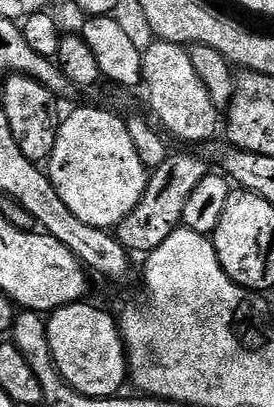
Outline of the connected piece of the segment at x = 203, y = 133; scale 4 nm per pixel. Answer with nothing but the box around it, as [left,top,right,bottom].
[143,39,221,142]

